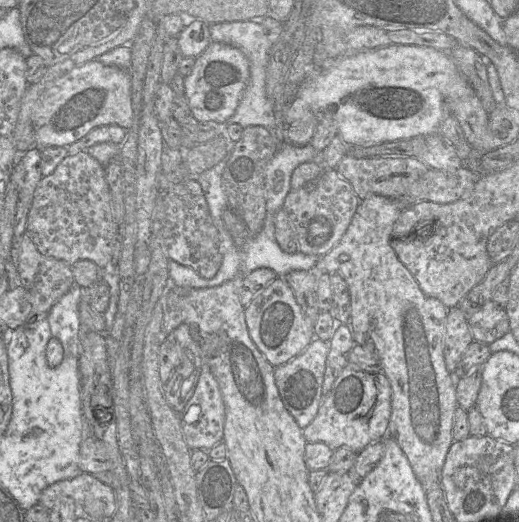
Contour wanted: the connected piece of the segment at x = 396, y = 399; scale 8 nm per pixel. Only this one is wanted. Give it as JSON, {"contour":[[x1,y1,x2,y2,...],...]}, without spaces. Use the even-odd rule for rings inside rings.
{"contour":[[371,195,360,200,351,222,341,240,328,253,318,259,313,271,316,274,338,273,347,283,351,299,351,315,349,323,346,324,348,324,351,328,355,344,373,347,380,359,382,372,387,376,391,385,391,417,387,436,390,436,396,440,406,455,416,477,421,482,425,492,427,492,428,490,436,488,438,484,441,484,441,472,449,449,454,442,453,426,455,421,455,411,459,405,456,397,456,379,447,369,444,360,444,335,448,308,446,308,446,306,440,300,429,297,422,292,417,281,410,271,398,259,390,244,394,223,397,220,401,210,406,206,407,205,405,205,405,203,401,203,397,199,388,198,381,195]]}

